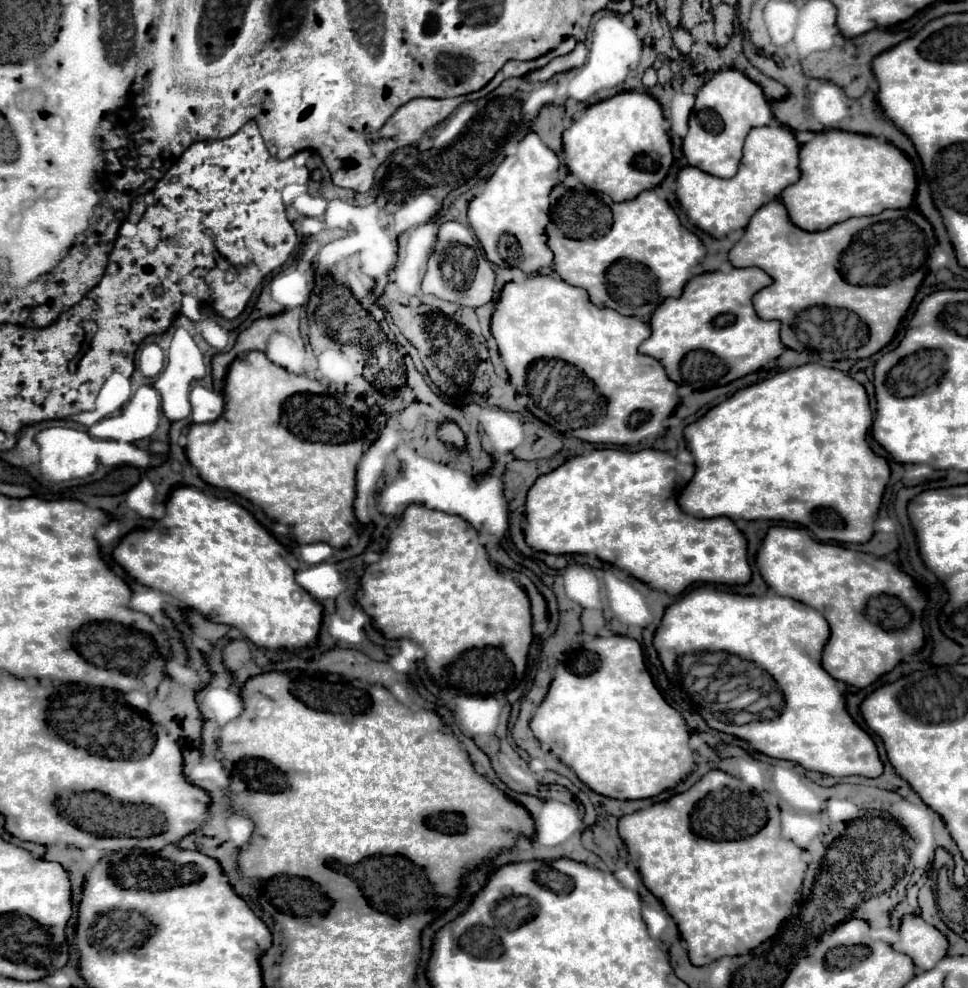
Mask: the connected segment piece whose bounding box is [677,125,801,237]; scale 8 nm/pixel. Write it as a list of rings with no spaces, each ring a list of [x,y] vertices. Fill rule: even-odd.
[[[765,125],[765,127],[757,127],[757,129],[751,129],[749,137],[745,139],[745,149],[743,149],[743,159],[741,159],[741,165],[739,165],[739,171],[733,179],[719,179],[719,177],[713,177],[697,167],[685,167],[679,171],[677,175],[677,199],[683,207],[683,211],[687,213],[689,221],[699,229],[703,229],[705,233],[713,235],[713,237],[727,237],[727,233],[731,231],[737,231],[737,229],[745,229],[745,225],[749,225],[753,213],[769,203],[769,201],[775,201],[785,187],[793,185],[799,181],[801,177],[801,171],[799,171],[799,149],[801,145],[797,143],[795,135],[789,131],[787,127],[773,127],[773,125]]]

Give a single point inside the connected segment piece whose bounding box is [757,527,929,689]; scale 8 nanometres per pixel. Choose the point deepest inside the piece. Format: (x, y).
(874, 609)

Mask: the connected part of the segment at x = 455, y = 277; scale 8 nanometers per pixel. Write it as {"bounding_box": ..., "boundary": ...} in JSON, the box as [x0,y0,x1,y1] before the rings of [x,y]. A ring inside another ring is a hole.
{"bounding_box":[423,221,499,307],"boundary":[[[447,221],[441,225],[437,237],[439,239],[435,245],[435,253],[429,259],[429,269],[423,281],[423,293],[467,307],[481,307],[495,301],[499,297],[495,287],[497,277],[491,261],[485,257],[483,247],[477,243],[473,231],[469,227],[463,227],[461,223]]]}

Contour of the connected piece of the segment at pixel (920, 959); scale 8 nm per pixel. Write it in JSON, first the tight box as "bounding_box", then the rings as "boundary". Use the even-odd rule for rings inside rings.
{"bounding_box":[893,915,949,971],"boundary":[[[907,915],[901,925],[901,939],[893,947],[913,957],[913,963],[919,971],[929,971],[933,965],[937,965],[937,961],[947,957],[949,939],[921,917]]]}

